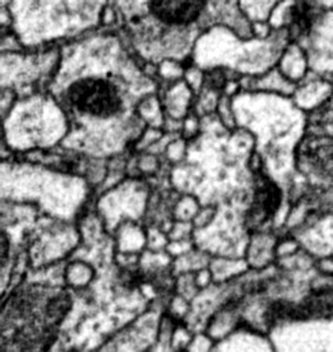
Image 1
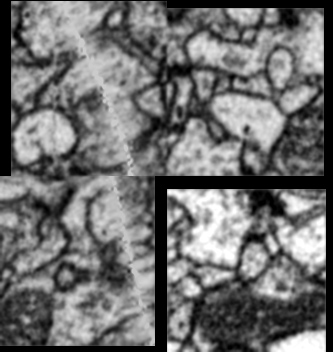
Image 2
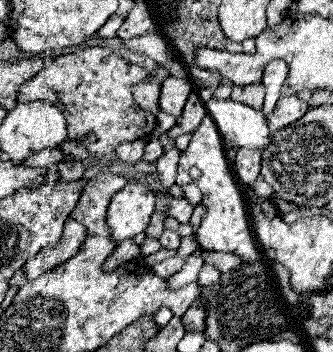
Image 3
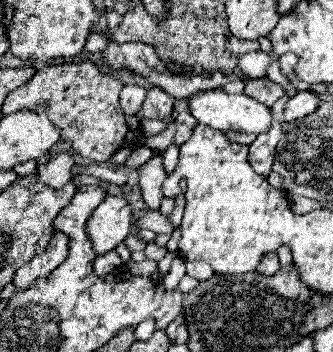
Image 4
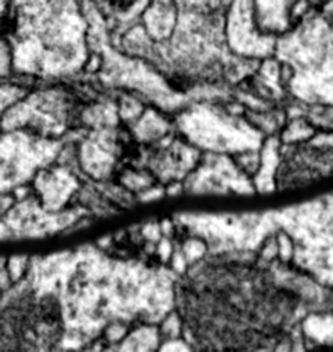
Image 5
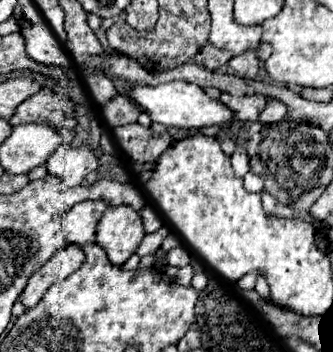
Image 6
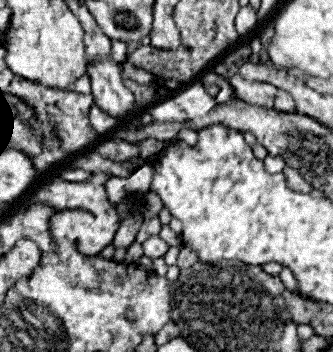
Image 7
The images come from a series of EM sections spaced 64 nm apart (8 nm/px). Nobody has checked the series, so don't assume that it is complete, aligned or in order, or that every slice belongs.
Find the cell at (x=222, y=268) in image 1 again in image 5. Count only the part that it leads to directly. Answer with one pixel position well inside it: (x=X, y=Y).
(x=192, y=250)

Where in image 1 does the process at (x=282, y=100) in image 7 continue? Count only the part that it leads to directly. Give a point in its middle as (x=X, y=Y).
(x=313, y=95)

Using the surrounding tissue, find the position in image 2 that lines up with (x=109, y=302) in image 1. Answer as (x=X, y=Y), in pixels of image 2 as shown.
(x=99, y=302)

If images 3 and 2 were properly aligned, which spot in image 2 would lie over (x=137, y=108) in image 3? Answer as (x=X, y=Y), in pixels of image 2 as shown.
(x=133, y=110)

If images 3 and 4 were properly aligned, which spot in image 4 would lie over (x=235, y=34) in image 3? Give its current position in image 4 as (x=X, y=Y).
(x=247, y=26)

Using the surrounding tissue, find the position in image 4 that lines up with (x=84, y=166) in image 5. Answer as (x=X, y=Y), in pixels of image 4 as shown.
(x=82, y=149)

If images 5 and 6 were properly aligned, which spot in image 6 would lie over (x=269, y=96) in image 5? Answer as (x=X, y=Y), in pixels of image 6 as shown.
(x=251, y=76)

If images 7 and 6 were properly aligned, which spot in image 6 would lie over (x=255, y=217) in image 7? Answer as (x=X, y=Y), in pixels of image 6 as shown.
(x=234, y=236)

